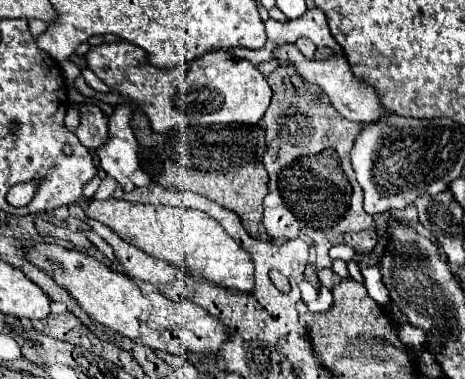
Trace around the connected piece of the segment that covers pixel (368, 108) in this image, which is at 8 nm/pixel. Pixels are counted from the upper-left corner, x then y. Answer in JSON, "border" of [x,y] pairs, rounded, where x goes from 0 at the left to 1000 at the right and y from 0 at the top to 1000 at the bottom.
{"border":[[[613,116],[613,121],[596,121],[596,132],[587,137],[587,153],[591,153],[591,158],[604,153],[609,164],[626,169],[656,216],[690,227],[690,237],[699,237],[699,248],[703,248],[708,264],[716,269],[716,285],[720,285],[733,306],[742,306],[746,317],[759,317],[759,322],[772,322],[772,327],[794,327],[794,322],[802,322],[806,311],[815,311],[815,301],[828,290],[828,285],[819,280],[815,259],[811,259],[811,243],[802,243],[798,227],[772,216],[772,211],[759,201],[755,179],[751,179],[751,164],[742,158],[738,142],[716,142],[712,153],[682,164],[682,158],[656,153],[656,148],[639,132],[634,116]]]}

